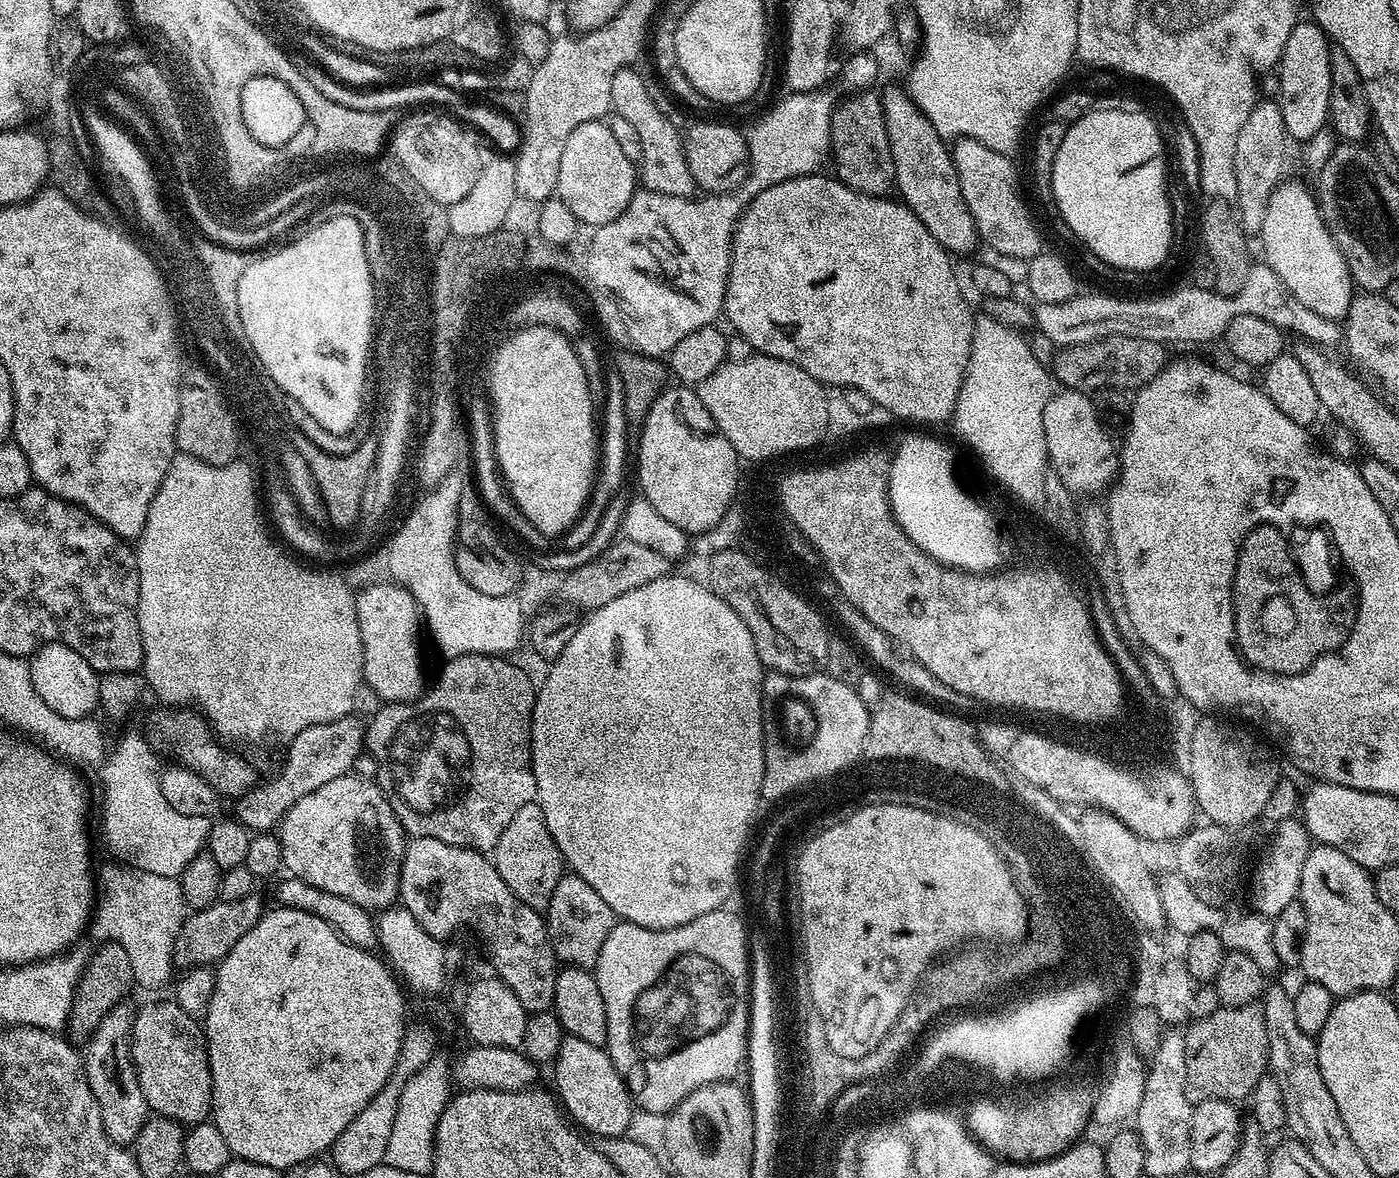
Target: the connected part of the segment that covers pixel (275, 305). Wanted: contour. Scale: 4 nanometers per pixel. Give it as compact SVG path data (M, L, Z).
M348 216L330 218L328 222L324 222L314 229L307 229L304 234L305 236L298 237L293 244L288 244L285 248L278 249L277 252L275 252L275 250L269 251L266 258L263 258L260 262L255 262L255 264L246 270L245 274L242 276L242 282L239 282L238 284L238 314L242 318L242 326L246 330L246 338L250 338L250 346L254 346L254 354L258 354L262 366L266 371L268 371L270 378L274 378L274 382L278 387L280 387L281 391L284 392L285 397L287 397L289 401L294 402L294 404L296 400L297 406L301 408L300 412L303 413L303 415L310 417L318 426L322 426L325 430L332 431L334 435L342 436L353 431L352 427L354 427L360 420L360 407L364 404L364 400L360 395L364 392L364 379L368 376L368 347L371 349L374 344L374 330L372 334L372 323L376 320L376 324L378 320L378 314L376 318L376 292L378 293L378 285L373 279L371 267L368 265L367 252L364 249L363 227L360 226L354 218Z

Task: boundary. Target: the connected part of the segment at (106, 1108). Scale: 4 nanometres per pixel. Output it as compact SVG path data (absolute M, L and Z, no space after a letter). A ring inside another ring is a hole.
M128 1002L116 1004L98 1022L91 1036L86 1041L82 1052L82 1063L86 1082L90 1086L93 1098L98 1102L98 1110L102 1114L102 1126L113 1144L121 1146L135 1145L144 1121L149 1119L150 1109L142 1094L142 1086L136 1077L136 1069L132 1066L129 1052L132 1020L137 1009L131 1008Z

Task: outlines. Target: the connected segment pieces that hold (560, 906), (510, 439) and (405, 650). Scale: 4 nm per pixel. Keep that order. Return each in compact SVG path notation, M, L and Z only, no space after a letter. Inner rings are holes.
M566 874L554 886L554 894L550 894L550 902L546 909L548 940L552 943L552 953L561 965L574 968L595 969L596 959L602 950L602 942L606 942L606 934L618 923L618 917L606 906L606 902L594 890L594 886L582 882L575 874Z
M546 326L521 328L513 331L508 340L508 348L494 358L491 389L487 395L491 401L496 463L507 494L543 536L552 538L559 532L567 533L579 519L596 479L598 445L590 386L586 382L586 370L582 370L582 362L578 362L578 354L574 354L571 340L558 330Z
M395 582L373 584L367 588L361 589L356 596L356 613L358 614L359 630L362 634L363 642L363 662L364 662L364 679L365 685L372 688L373 692L378 694L385 703L407 703L421 695L424 685L422 686L422 668L420 666L420 628L422 632L422 614L416 604L416 600L408 591Z

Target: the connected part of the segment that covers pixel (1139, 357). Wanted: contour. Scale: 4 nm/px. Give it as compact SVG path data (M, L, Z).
M1107 336L1095 340L1092 344L1079 344L1073 348L1057 351L1054 376L1059 383L1061 380L1064 383L1061 385L1068 390L1088 390L1093 386L1139 390L1164 369L1166 363L1164 352L1166 352L1165 345L1153 340L1129 336Z

